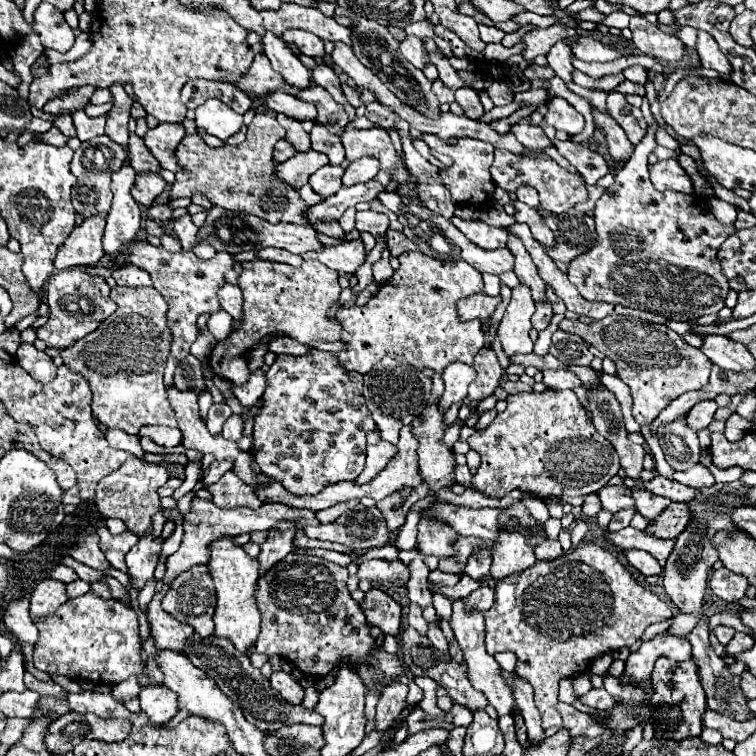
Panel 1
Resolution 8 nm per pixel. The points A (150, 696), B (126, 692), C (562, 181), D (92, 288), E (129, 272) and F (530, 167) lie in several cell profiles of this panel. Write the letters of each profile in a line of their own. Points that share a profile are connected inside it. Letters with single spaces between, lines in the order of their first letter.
A
B
C F
D
E

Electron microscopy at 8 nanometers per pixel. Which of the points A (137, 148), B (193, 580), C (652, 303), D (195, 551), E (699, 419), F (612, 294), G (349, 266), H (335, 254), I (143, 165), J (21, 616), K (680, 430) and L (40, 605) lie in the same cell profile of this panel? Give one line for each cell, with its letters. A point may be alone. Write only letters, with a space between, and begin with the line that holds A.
A I
B
C F
D
E
G H
J
K
L

